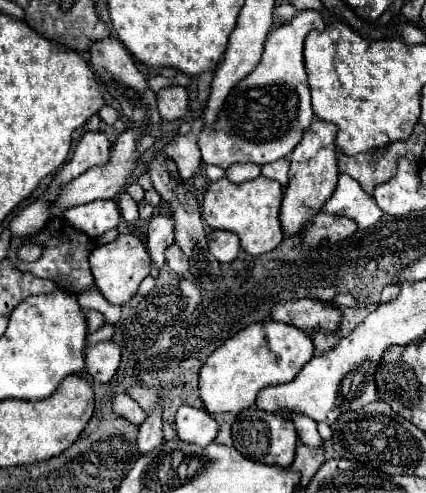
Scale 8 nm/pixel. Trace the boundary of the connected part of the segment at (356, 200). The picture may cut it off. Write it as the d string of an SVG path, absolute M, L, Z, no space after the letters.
M346 174L340 176L338 188L334 190L332 198L328 198L324 202L320 212L332 214L336 218L346 216L346 218L356 220L358 224L357 231L372 228L382 216L382 210L378 208L374 198L366 196L366 192L360 190L360 184L356 180L352 180L350 176L346 176Z

